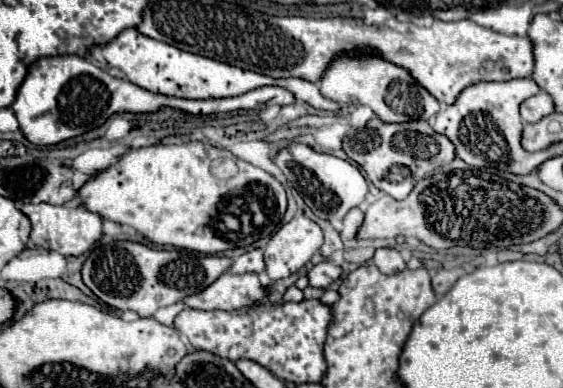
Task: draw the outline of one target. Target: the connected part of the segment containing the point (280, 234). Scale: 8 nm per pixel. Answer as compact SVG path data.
M300 211L290 223L284 223L272 235L272 239L268 241L268 245L264 249L264 263L266 263L268 277L272 281L278 281L278 279L286 279L286 277L298 273L320 247L322 247L322 229Z

